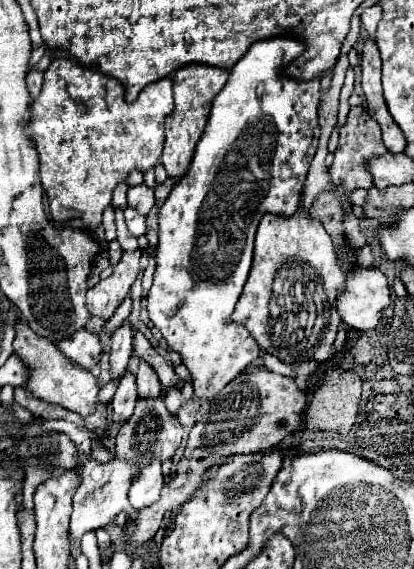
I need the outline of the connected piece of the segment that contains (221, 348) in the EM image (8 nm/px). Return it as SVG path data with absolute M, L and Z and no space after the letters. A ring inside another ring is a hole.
M296 37L262 39L248 49L248 53L230 69L228 83L214 99L190 171L174 185L166 203L160 207L160 245L156 245L156 273L148 293L148 315L162 331L168 347L180 353L182 363L192 373L194 393L206 401L214 401L218 393L260 355L254 337L246 327L230 321L230 315L234 313L236 301L248 279L254 235L262 215L294 215L320 139L320 81L294 81L282 75L282 69L302 51L304 43ZM282 165L292 167L292 177L286 181L280 177Z

